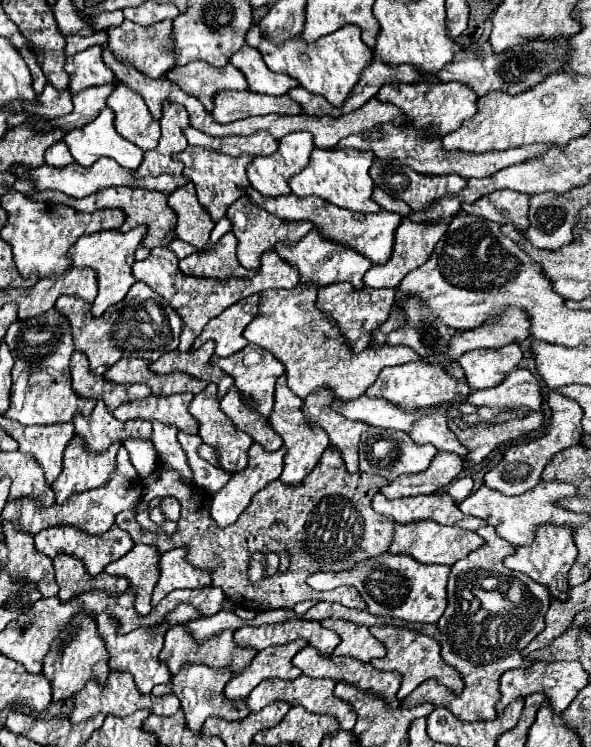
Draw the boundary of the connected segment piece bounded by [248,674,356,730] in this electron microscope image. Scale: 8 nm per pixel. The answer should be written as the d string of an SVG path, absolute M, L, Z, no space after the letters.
M300 674L296 680L264 680L258 684L258 688L254 692L250 692L248 706L250 706L250 712L258 712L260 708L272 704L274 700L286 700L292 706L304 706L306 710L316 712L316 714L334 714L338 718L340 728L352 730L356 724L356 714L352 712L352 708L348 708L348 704L344 704L344 700L336 700L334 686L336 686L336 680L332 680L332 678L314 680L304 674Z

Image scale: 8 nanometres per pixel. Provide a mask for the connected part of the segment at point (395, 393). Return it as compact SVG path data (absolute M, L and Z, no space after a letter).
M408 362L400 366L390 366L384 368L376 382L368 388L366 396L372 398L382 398L388 400L396 406L404 406L406 410L420 410L420 408L430 408L430 406L440 406L440 404L452 404L458 394L468 396L470 386L466 380L456 380L454 376L448 376L444 368L436 364L424 364L424 362Z

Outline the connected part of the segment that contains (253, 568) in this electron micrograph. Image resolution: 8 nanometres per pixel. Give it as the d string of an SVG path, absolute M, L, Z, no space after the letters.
M254 554L248 562L248 580L258 582L264 576L264 570L266 570L266 566L262 564L262 554Z

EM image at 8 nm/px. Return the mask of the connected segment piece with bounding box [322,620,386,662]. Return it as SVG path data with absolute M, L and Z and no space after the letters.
M322 620L322 626L334 630L342 638L334 650L336 656L352 656L364 662L386 656L386 648L380 646L378 640L362 624L350 624L346 620Z

